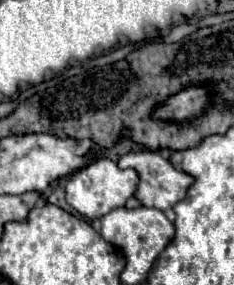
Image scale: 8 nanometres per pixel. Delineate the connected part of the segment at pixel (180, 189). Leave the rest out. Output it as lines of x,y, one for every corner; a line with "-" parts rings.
138,151
138,153
126,153
120,157
118,161
120,169
134,169
140,177
138,189
134,193
134,197
144,205
144,207
156,207
160,211
170,211
178,201
182,201
182,197
186,197
188,187
192,185
192,177
184,171
178,171
172,167
172,163
168,159
162,159
156,151

